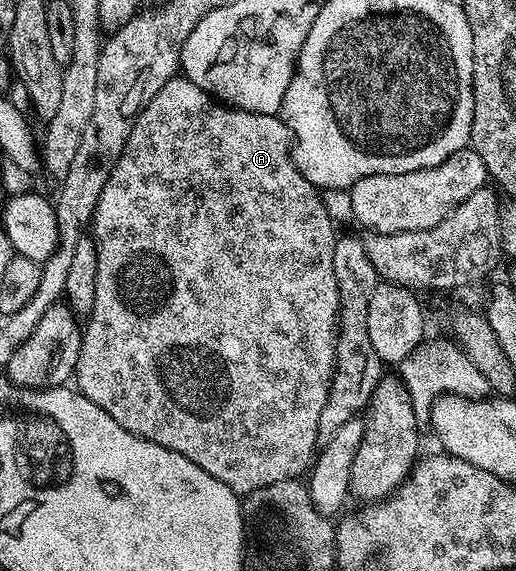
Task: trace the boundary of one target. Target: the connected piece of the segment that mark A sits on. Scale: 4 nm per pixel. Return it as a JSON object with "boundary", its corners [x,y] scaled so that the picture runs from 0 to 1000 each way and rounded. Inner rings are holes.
{"boundary":[[[357,133],[324,140],[324,147],[316,147],[316,154],[308,154],[302,168],[258,208],[258,222],[246,238],[246,252],[238,259],[238,273],[231,273],[223,289],[211,292],[211,313],[180,371],[176,415],[188,433],[184,525],[180,527],[180,541],[169,552],[172,566],[163,566],[157,587],[157,615],[145,650],[147,681],[155,683],[161,694],[169,694],[169,701],[192,708],[192,715],[200,715],[200,722],[207,722],[207,729],[215,729],[215,736],[223,736],[223,743],[246,750],[246,757],[293,771],[316,785],[331,785],[331,792],[347,792],[347,799],[362,799],[362,806],[386,813],[386,820],[393,820],[393,827],[409,827],[409,834],[417,834],[417,841],[432,841],[432,848],[440,848],[440,855],[448,855],[463,869],[494,862],[517,848],[541,848],[541,841],[581,839],[605,818],[607,804],[618,786],[614,772],[618,729],[626,722],[626,708],[634,708],[634,694],[649,644],[649,616],[653,615],[657,504],[645,475],[645,450],[649,448],[649,427],[657,410],[655,405],[645,405],[645,382],[638,377],[638,368],[630,363],[630,354],[622,345],[626,345],[624,335],[607,326],[603,315],[595,315],[595,308],[587,308],[587,301],[579,301],[579,294],[570,287],[568,250],[560,224],[539,201],[453,193],[450,186],[422,179],[413,166],[401,163],[393,154],[370,147],[370,140]]]}

